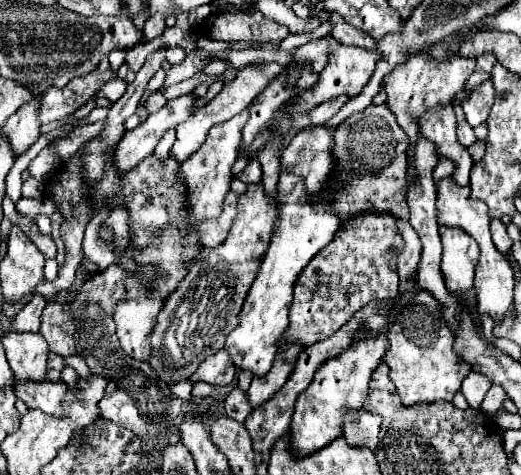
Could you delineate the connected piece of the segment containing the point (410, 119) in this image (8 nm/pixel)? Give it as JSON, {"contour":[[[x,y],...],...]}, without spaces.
{"contour":[[[417,53],[417,55],[409,55],[405,63],[399,63],[399,67],[395,67],[389,75],[383,77],[381,89],[387,93],[387,107],[397,117],[399,127],[409,137],[407,153],[415,149],[415,139],[419,137],[419,129],[421,129],[421,123],[419,123],[421,115],[441,105],[451,105],[453,97],[463,91],[465,79],[469,79],[469,75],[473,73],[473,67],[475,67],[473,57],[465,59],[459,55],[451,55],[449,61],[443,63],[443,61],[435,61],[435,59],[429,59],[427,55]]]}

